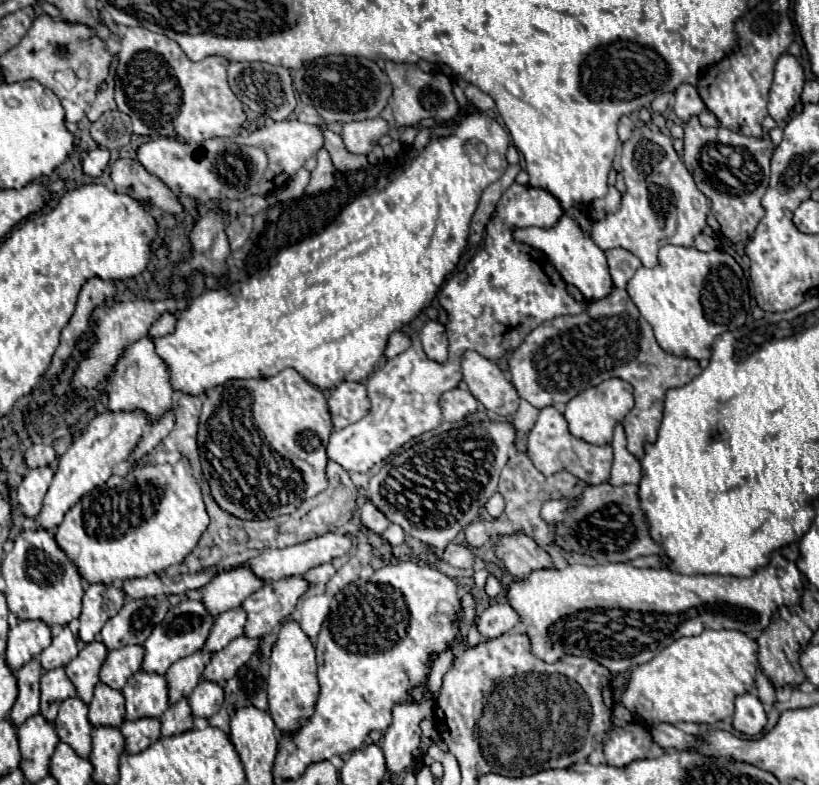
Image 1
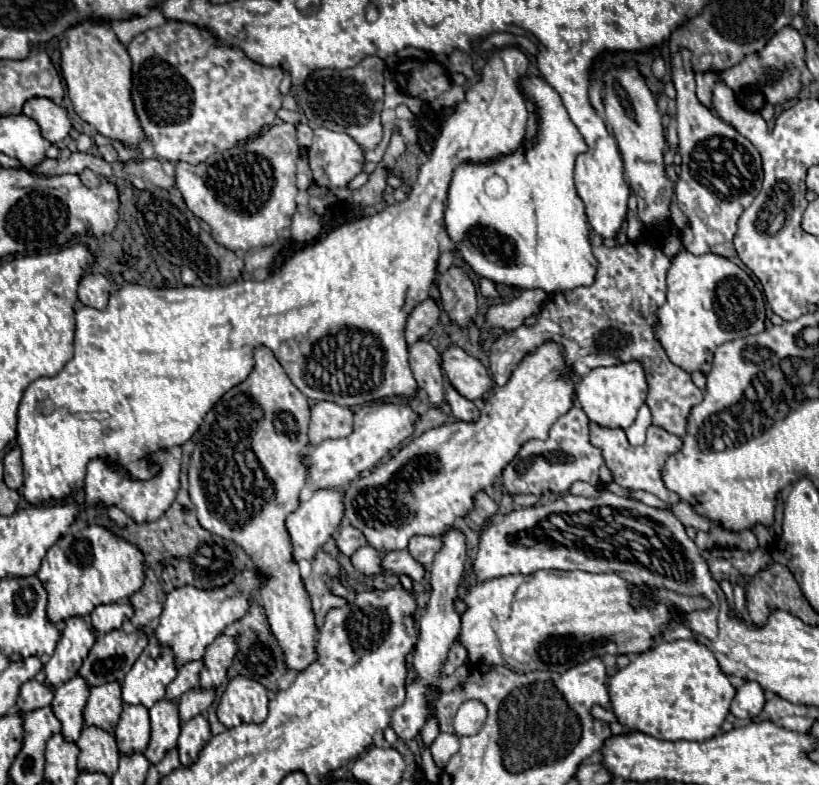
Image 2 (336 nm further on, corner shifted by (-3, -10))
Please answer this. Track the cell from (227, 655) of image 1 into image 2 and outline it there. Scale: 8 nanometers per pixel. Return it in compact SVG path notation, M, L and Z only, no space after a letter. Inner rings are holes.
M188 690L180 700L178 700L178 716L180 722L184 724L186 720L192 720L198 714L204 714L208 706L214 702L214 690Z

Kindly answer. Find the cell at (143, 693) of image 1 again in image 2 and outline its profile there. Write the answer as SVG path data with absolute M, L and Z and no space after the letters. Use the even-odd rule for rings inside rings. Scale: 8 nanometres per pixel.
M124 706L120 714L120 722L116 726L116 744L120 754L136 754L144 752L150 740L150 716L144 706Z

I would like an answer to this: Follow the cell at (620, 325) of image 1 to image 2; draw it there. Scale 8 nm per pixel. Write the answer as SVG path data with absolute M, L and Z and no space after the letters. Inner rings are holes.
M596 234L590 242L598 260L594 284L550 296L536 314L536 324L522 324L520 328L498 336L490 348L492 378L496 386L504 386L516 364L546 340L554 340L564 346L564 358L568 366L574 368L576 378L598 366L640 360L650 386L646 404L652 410L652 424L684 438L690 408L702 402L702 392L694 386L688 372L670 362L662 344L658 344L654 336L654 324L658 322L656 310L666 302L666 272L670 268L670 258L648 242L606 247L602 246L602 238ZM562 318L570 320L570 330L562 328Z

